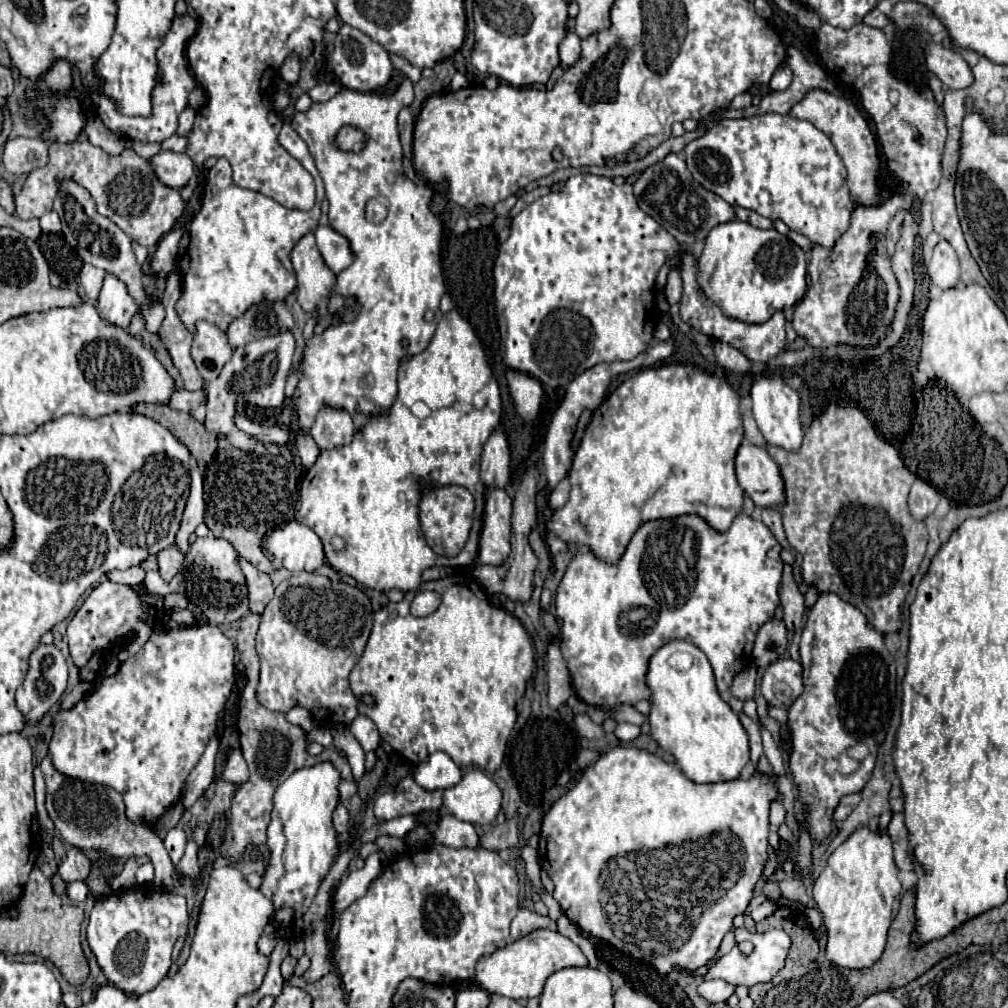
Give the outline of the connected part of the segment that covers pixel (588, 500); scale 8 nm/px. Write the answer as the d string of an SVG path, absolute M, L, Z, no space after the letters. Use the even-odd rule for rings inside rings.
M662 364L662 366L654 366L654 368L642 368L638 370L638 374L632 374L630 378L626 378L596 410L594 416L590 420L590 424L584 430L584 436L580 440L580 446L574 452L574 460L572 460L572 468L568 472L568 480L570 480L570 498L568 502L554 510L550 506L546 506L546 510L542 512L542 522L546 526L548 532L558 534L560 540L564 542L572 542L572 544L580 544L580 546L588 546L594 556L606 564L616 564L630 538L634 536L634 532L650 520L660 520L660 518L676 518L682 514L696 514L700 518L704 518L708 522L708 526L716 532L726 532L732 524L732 520L736 518L736 514L742 510L742 498L744 492L736 480L734 474L734 456L736 456L736 448L742 444L744 438L744 428L742 428L742 416L740 416L740 400L738 394L730 388L730 384L718 376L706 374L704 370L696 370L692 366L684 366L684 364Z

